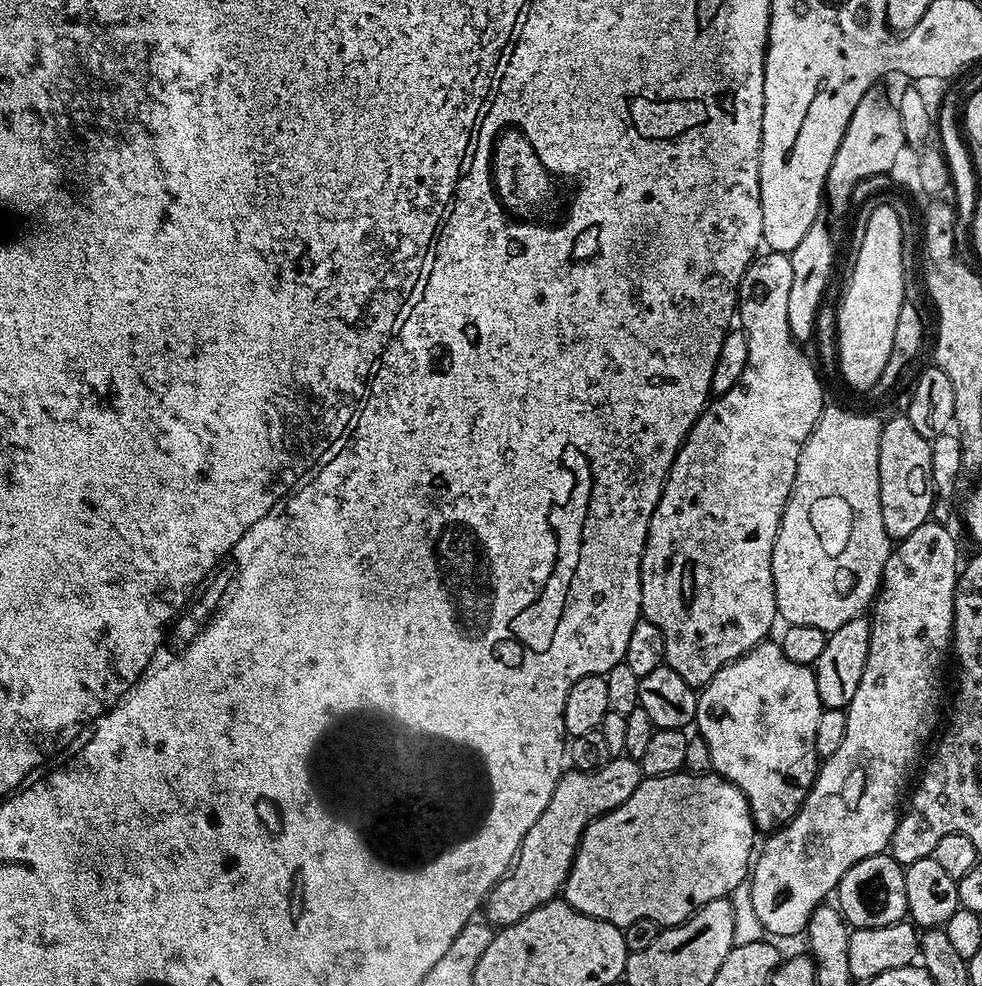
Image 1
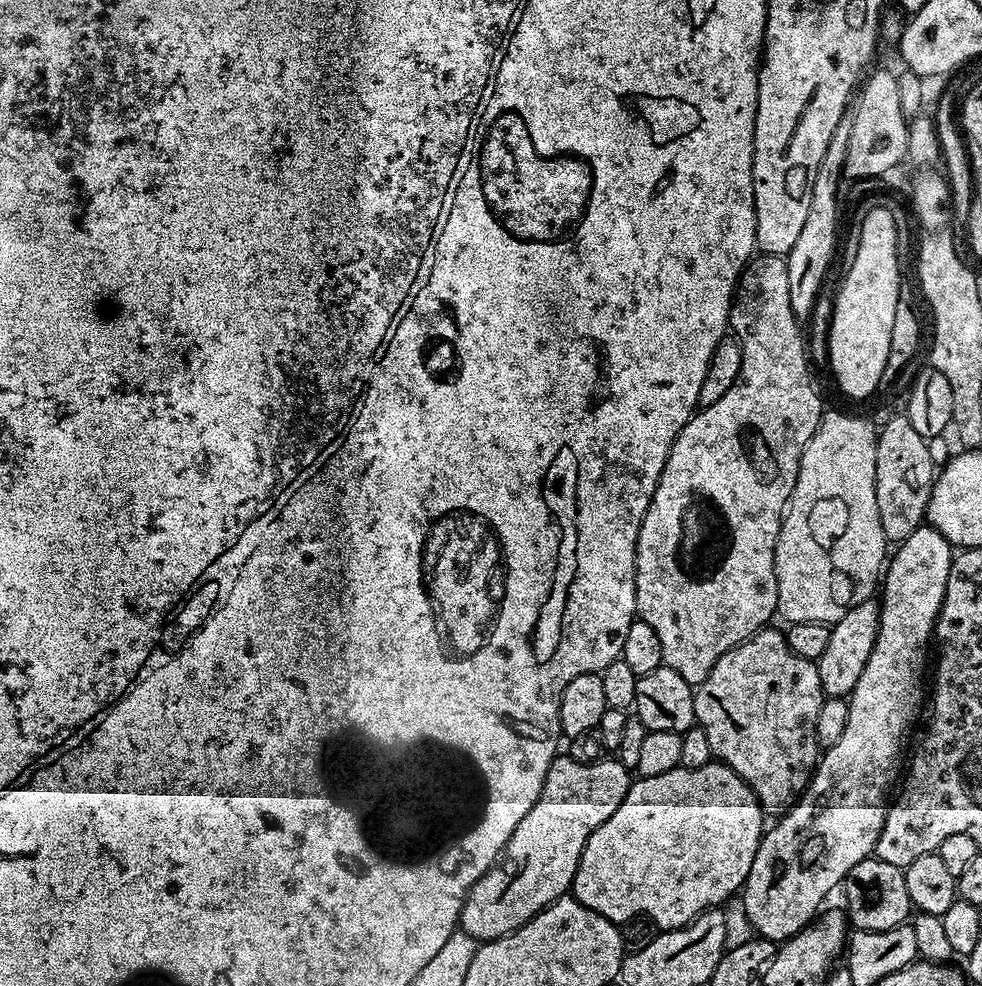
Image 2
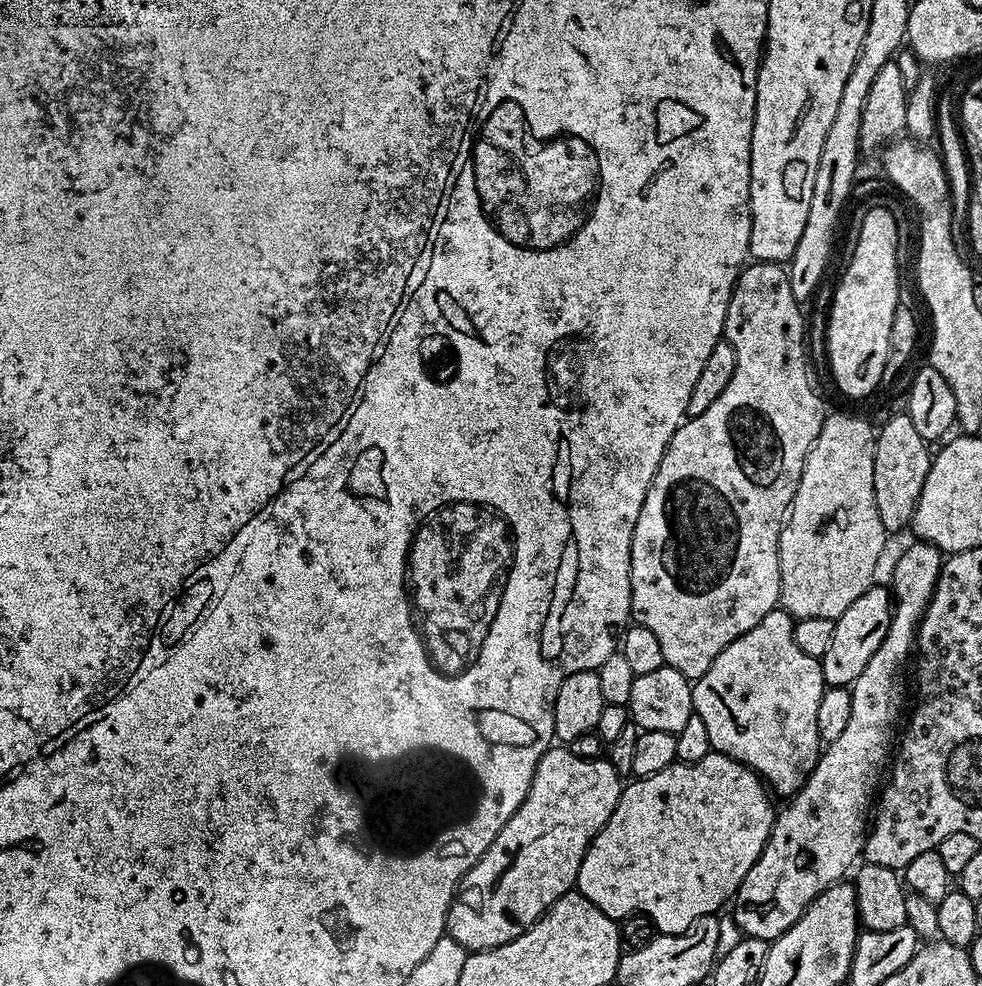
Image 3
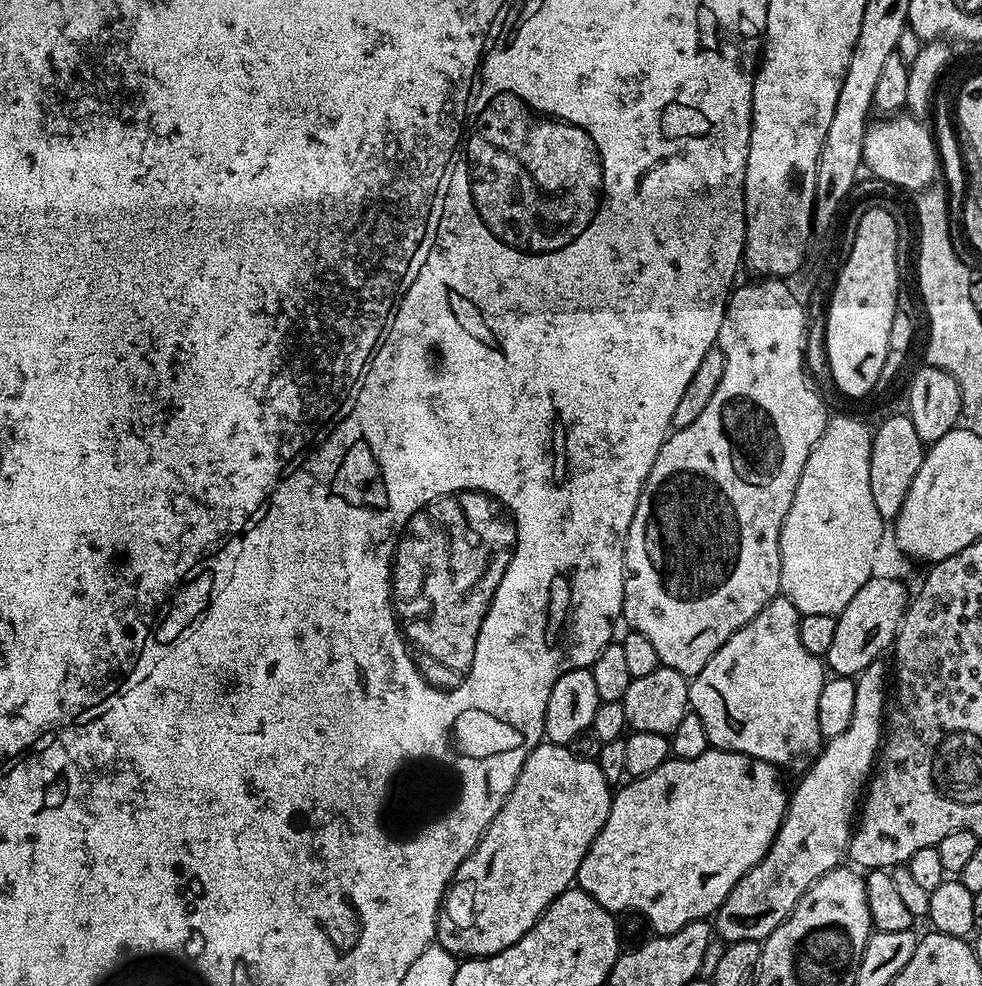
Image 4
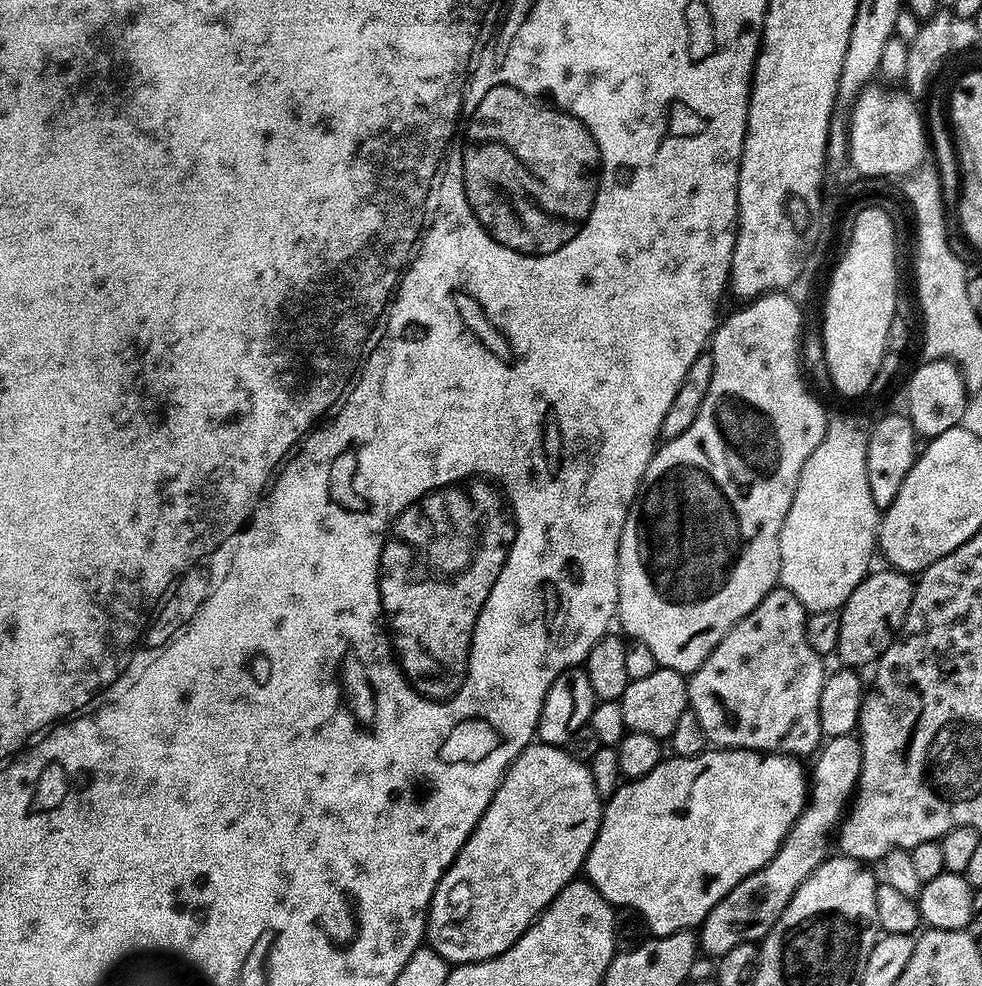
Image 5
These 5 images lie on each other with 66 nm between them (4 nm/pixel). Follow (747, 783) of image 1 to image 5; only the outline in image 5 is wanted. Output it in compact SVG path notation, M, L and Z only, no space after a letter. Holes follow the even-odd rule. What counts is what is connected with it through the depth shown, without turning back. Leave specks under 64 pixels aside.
M782 586L773 588L770 594L766 594L766 598L762 598L762 602L758 602L758 606L754 606L754 610L750 610L750 614L746 614L746 618L739 620L729 630L726 638L722 638L722 642L718 642L718 646L714 646L714 650L706 658L706 662L702 662L702 666L698 666L698 670L687 677L690 710L694 714L698 714L698 722L702 722L702 730L706 730L709 745L722 748L749 748L755 752L781 752L783 756L797 758L805 758L804 756L808 755L811 757L821 747L822 733L819 726L818 704L826 677L826 669L824 670L825 661L817 652L810 650L810 642L806 642L808 614L809 612L804 609L802 602L798 602L798 598L794 598L794 594L790 594L790 590L786 590Z

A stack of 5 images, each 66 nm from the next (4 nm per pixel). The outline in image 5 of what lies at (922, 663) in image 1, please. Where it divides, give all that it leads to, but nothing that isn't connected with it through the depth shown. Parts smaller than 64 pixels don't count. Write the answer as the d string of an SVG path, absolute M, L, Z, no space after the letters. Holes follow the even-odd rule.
M852 734L831 738L819 749L815 760L816 765L810 768L808 803L786 834L778 854L770 858L766 866L738 882L738 886L727 892L698 925L698 944L707 955L719 958L739 944L763 941L774 922L778 922L782 910L786 910L790 898L794 898L794 890L798 890L812 871L828 859L828 844L830 848L830 841L849 807L860 777L860 741Z

